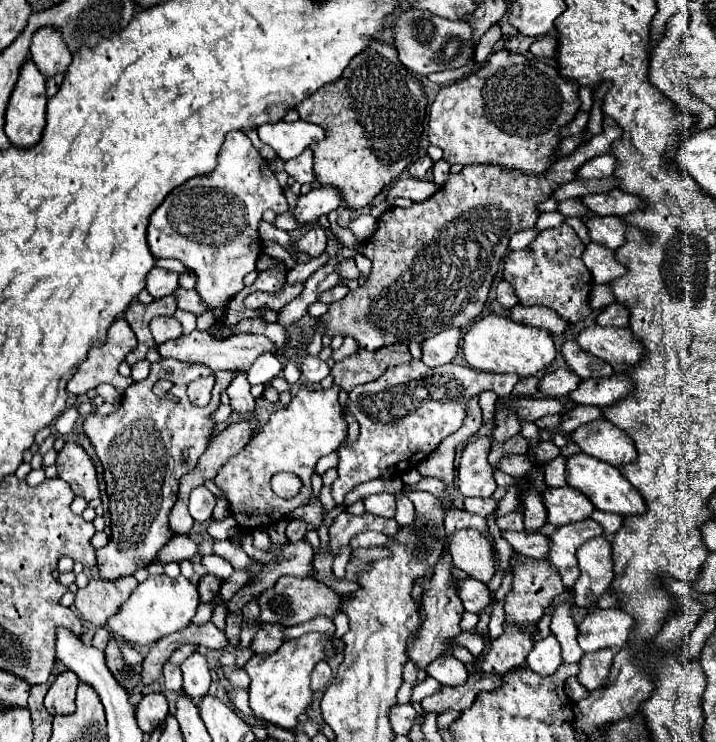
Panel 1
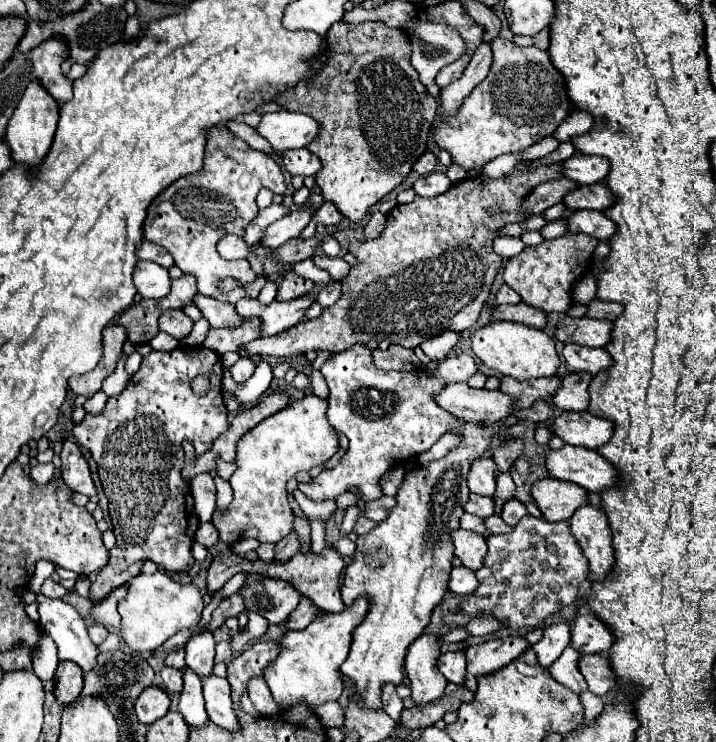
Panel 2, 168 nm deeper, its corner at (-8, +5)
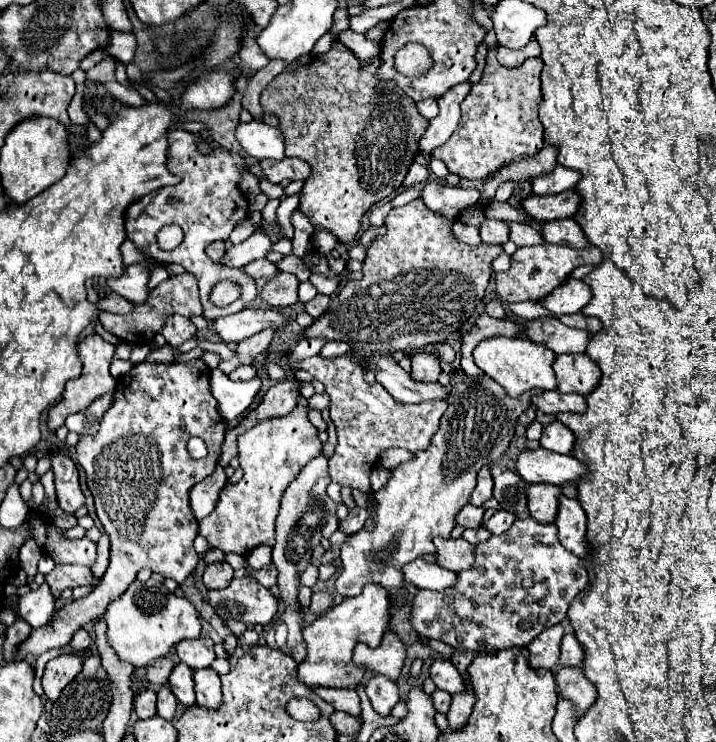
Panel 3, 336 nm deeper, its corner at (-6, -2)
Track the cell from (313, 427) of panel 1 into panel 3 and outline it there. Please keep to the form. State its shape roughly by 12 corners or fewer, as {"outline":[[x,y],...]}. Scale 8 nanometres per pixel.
{"outline":[[309,408],[239,438],[239,484],[199,522],[213,548],[273,546],[285,488],[323,452]]}

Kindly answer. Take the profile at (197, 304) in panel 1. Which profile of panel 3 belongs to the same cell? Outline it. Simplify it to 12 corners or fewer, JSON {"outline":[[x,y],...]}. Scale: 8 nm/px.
{"outline":[[245,308],[213,320],[225,342],[241,342],[265,328],[283,328],[277,310]]}

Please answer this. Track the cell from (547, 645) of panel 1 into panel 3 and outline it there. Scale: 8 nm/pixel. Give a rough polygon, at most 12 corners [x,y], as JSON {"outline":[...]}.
{"outline":[[563,626],[543,630],[529,648],[533,668],[557,670]]}

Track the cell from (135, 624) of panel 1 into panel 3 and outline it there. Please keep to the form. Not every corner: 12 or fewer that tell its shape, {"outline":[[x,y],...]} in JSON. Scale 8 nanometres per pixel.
{"outline":[[135,580],[105,612],[123,662],[149,666],[201,620],[187,598]]}

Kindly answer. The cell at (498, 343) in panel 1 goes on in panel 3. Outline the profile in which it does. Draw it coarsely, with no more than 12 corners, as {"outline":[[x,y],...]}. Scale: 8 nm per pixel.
{"outline":[[487,338],[475,364],[511,398],[555,390],[555,354],[529,338]]}

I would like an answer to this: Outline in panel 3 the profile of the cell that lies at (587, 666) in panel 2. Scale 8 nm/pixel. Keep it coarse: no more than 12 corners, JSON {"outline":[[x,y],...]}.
{"outline":[[581,668],[555,672],[557,692],[573,700],[579,716],[597,700]]}

